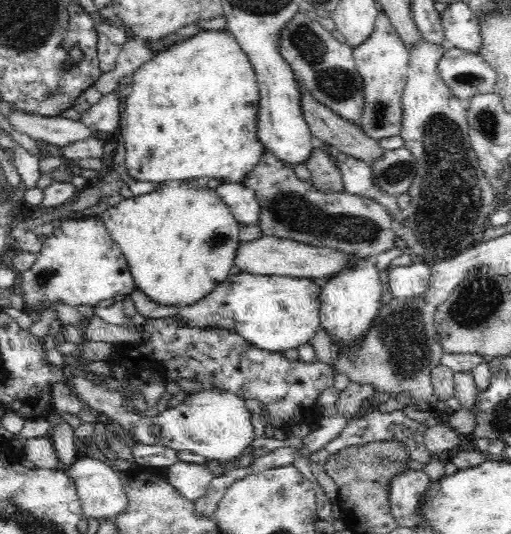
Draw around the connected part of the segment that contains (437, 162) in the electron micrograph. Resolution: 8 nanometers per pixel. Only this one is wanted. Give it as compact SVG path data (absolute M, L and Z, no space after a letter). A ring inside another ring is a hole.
M421 38L421 42L415 42L413 50L410 50L408 78L402 93L402 129L398 134L402 138L403 147L414 154L416 175L408 190L411 200L402 215L425 248L425 262L428 265L437 260L453 258L481 242L490 215L493 214L490 206L495 198L493 187L478 163L476 152L470 146L470 128L466 115L468 100L456 99L439 76L438 60L445 52L443 44L427 42L424 38Z

